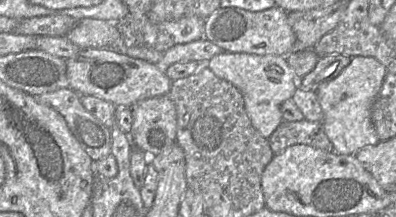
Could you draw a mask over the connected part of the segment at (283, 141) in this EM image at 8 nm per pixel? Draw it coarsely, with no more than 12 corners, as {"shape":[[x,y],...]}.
{"shape":[[282,121],[268,142],[274,154],[295,144],[327,152],[334,146],[322,123]]}

